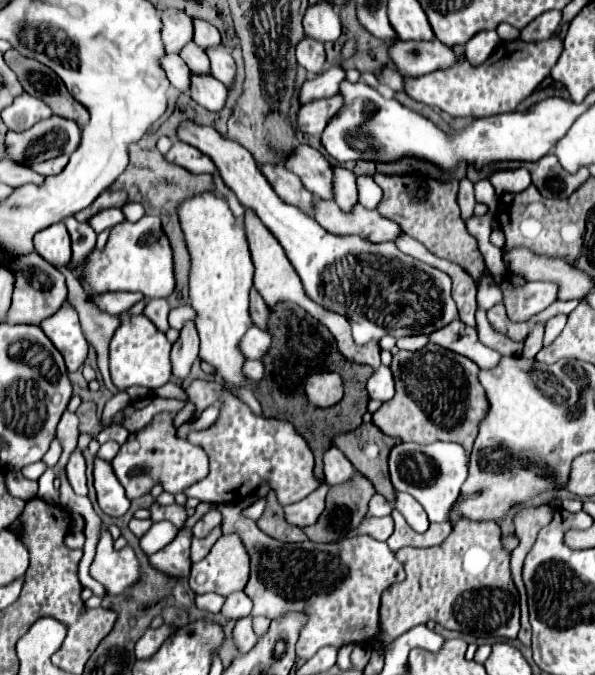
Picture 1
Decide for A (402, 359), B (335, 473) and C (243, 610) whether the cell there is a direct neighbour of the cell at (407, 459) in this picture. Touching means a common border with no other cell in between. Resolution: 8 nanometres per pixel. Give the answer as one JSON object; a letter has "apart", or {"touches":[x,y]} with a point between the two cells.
{"A":{"touches":[436,441]},"B":"apart","C":"apart"}

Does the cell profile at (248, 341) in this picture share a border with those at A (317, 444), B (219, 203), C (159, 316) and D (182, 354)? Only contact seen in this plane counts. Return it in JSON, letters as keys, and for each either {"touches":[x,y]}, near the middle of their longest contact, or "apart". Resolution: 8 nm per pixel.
{"A":{"touches":[268,345]},"B":{"touches":[240,339]},"C":"apart","D":"apart"}

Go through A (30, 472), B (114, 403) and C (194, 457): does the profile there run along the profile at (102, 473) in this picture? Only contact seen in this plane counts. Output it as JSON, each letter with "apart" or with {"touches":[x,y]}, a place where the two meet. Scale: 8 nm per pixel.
{"A":"apart","B":"apart","C":{"touches":[119,481]}}

